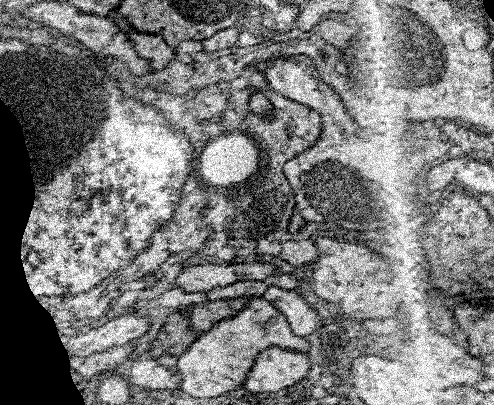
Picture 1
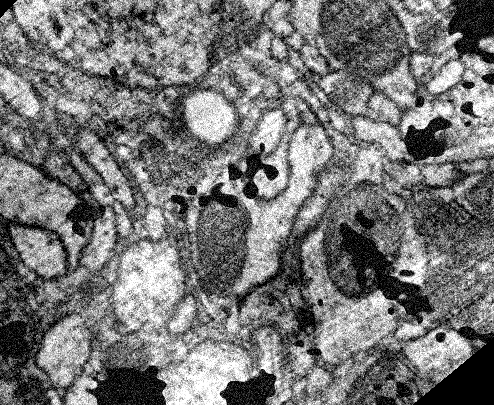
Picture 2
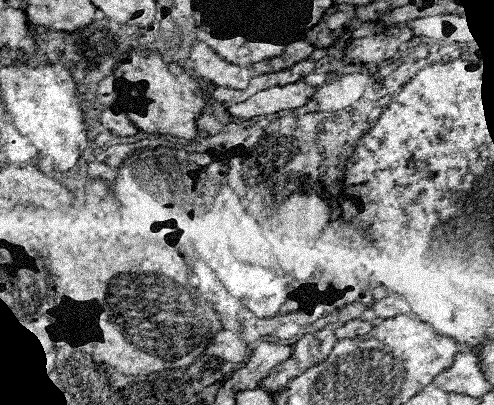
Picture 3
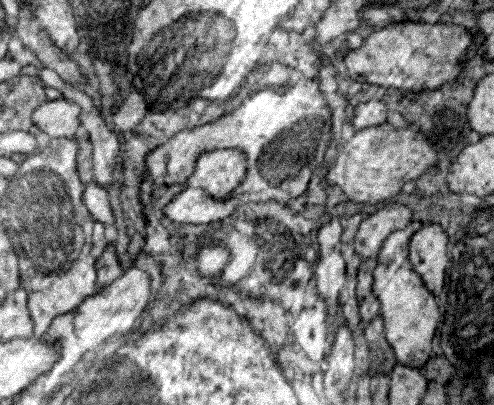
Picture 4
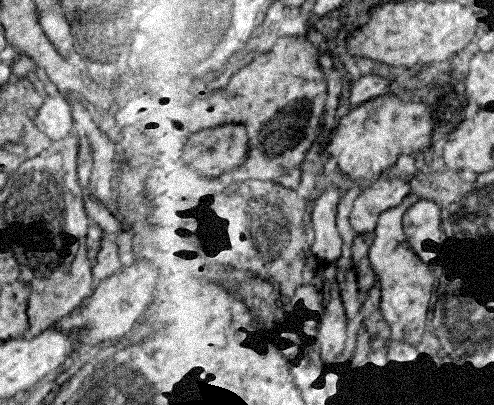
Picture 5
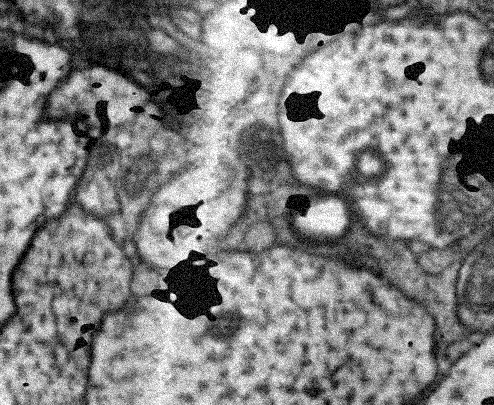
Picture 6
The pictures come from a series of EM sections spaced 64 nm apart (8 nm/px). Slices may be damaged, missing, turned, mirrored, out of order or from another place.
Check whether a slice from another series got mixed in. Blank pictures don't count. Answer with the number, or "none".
6

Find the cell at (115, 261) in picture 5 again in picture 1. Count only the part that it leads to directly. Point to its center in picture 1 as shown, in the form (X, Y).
(154, 50)

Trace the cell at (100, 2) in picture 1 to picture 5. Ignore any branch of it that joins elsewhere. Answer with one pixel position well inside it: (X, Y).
(12, 301)

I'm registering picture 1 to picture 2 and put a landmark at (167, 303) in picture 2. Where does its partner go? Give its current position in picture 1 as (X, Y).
(386, 272)

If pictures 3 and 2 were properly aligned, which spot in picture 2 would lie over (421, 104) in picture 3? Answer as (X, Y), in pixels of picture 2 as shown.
(70, 38)

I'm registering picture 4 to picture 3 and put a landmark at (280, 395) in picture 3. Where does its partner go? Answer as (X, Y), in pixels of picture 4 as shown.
(63, 147)

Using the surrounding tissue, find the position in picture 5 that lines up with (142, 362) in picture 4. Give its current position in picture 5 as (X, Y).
(141, 365)

